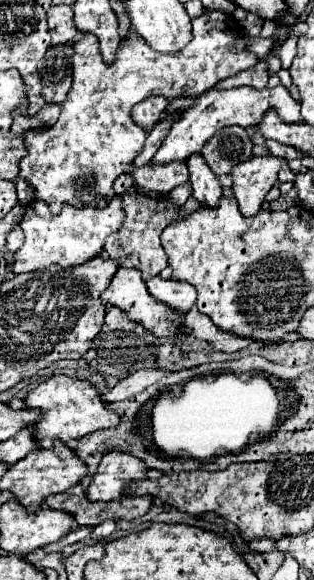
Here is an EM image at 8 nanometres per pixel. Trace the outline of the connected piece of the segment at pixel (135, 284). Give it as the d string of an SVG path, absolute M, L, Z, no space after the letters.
M119 268L109 284L109 288L101 294L101 300L105 300L107 304L111 306L117 306L121 308L129 320L141 324L143 328L147 328L151 334L155 334L157 338L163 338L167 340L169 336L173 338L183 338L185 336L185 330L183 330L183 318L185 314L183 312L175 312L175 308L169 308L167 304L161 304L159 300L155 300L149 292L147 292L147 286L145 282L141 280L141 272L135 270L135 268Z

